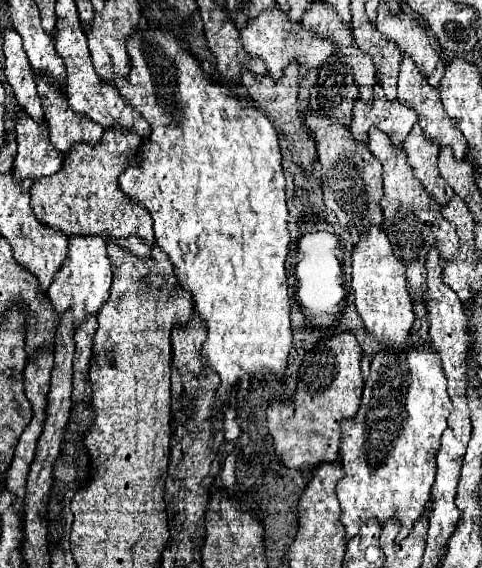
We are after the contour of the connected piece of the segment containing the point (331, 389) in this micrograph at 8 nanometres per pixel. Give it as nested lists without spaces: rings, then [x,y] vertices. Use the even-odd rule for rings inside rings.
[[[342,331],[332,335],[330,339],[320,339],[312,351],[306,353],[300,371],[296,393],[290,401],[272,401],[268,407],[268,429],[274,439],[278,459],[290,469],[314,469],[324,461],[336,461],[340,449],[340,423],[342,419],[354,417],[361,403],[364,379],[361,373],[360,361],[362,349],[356,337],[350,331]]]

